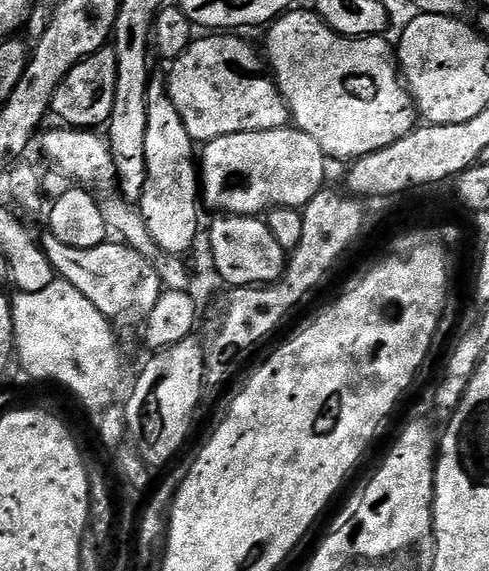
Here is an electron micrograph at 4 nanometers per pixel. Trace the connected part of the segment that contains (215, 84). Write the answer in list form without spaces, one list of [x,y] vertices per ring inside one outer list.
[[[213,32],[209,38],[198,37],[189,45],[183,56],[172,59],[173,66],[167,73],[169,99],[179,108],[179,116],[183,116],[183,124],[192,136],[194,143],[204,144],[219,136],[231,136],[239,132],[263,132],[278,130],[289,126],[291,115],[285,98],[277,91],[277,84],[272,77],[257,74],[263,70],[263,58],[249,42],[241,38],[233,38],[229,32]]]

